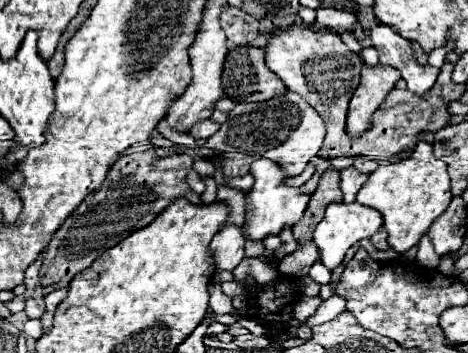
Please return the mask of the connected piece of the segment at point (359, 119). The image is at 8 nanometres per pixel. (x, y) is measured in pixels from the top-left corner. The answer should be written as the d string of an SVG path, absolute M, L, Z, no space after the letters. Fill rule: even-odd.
M386 65L376 67L362 67L362 79L360 85L354 91L354 97L350 101L348 109L348 133L360 135L364 129L370 127L372 113L380 107L386 93L396 85L400 79L400 71Z

